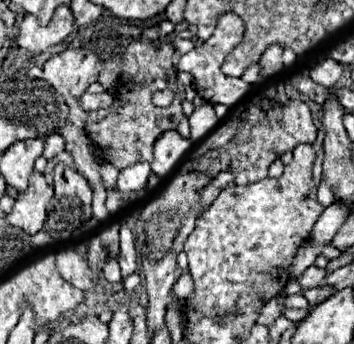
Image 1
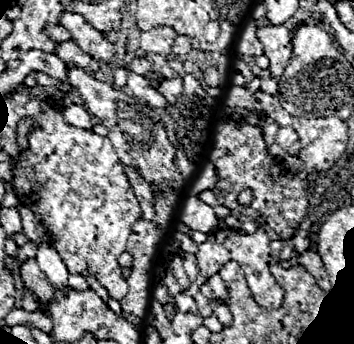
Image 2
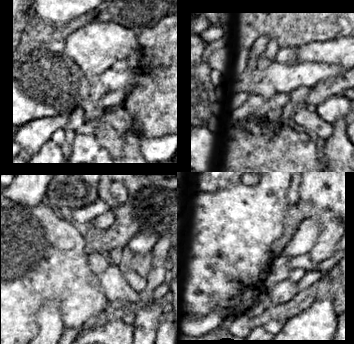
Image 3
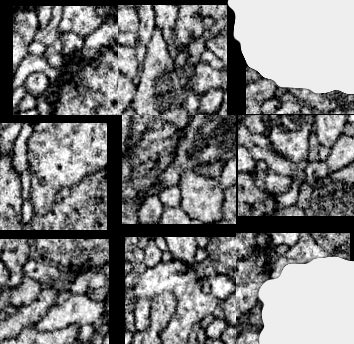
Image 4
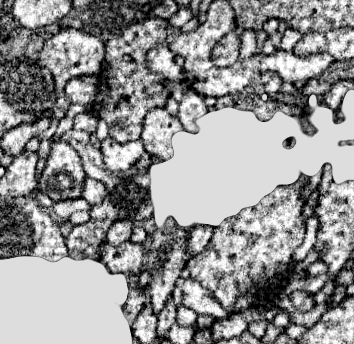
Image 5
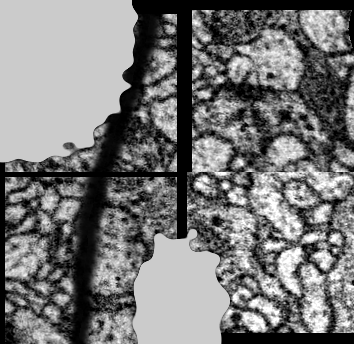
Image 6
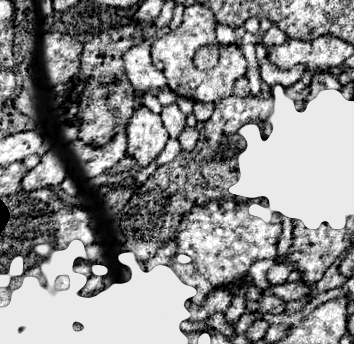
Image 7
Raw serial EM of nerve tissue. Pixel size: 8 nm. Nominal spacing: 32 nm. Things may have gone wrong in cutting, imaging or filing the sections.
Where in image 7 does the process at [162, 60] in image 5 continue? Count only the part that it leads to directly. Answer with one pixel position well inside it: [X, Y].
[142, 75]

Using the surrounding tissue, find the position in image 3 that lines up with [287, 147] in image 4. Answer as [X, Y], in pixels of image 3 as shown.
[98, 149]

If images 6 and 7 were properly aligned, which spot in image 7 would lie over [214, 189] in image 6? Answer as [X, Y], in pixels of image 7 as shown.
[195, 131]

